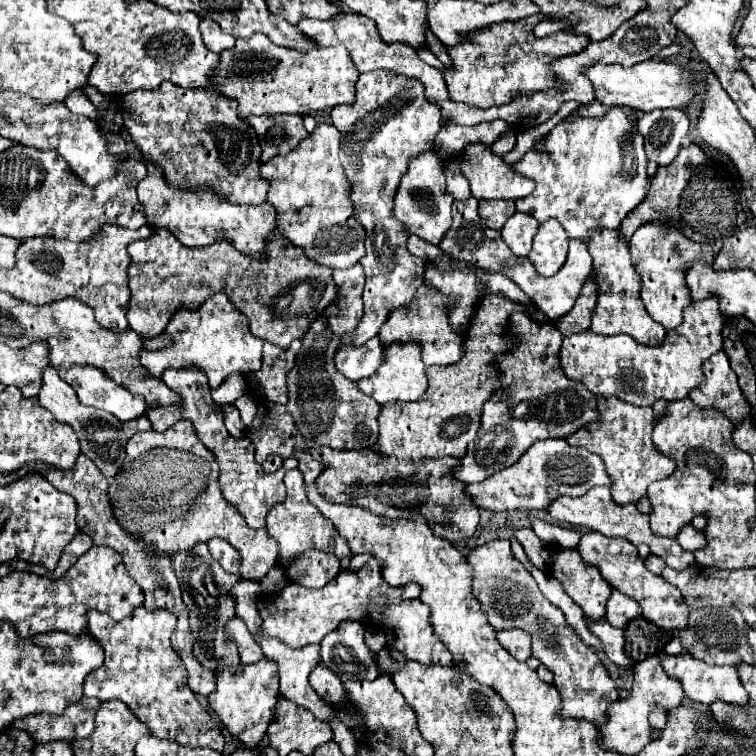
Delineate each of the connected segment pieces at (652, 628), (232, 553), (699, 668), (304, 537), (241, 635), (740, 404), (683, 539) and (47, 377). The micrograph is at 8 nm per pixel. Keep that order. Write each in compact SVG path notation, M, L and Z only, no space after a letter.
M635 618L625 626L625 654L633 662L641 662L657 650L663 650L665 644L673 638L669 630L661 630L655 624Z
M213 538L211 542L207 542L211 556L215 562L219 562L227 572L239 572L241 568L241 554L237 554L237 550L233 546L229 546L229 542L221 540L221 538Z
M657 652L655 656L659 656L663 670L669 676L673 676L673 678L677 678L681 682L681 686L685 690L685 696L695 704L709 706L715 700L723 700L723 702L729 702L729 704L745 704L749 700L745 688L741 686L737 670L733 666L709 666L709 664L705 664L701 660L691 658L687 652L681 652L677 656L671 656L671 654L665 654L665 652Z
M289 470L285 474L285 488L287 488L287 498L273 506L273 510L267 514L267 534L279 542L279 556L277 564L283 568L285 562L293 562L297 554L303 554L305 550L325 550L327 554L337 554L337 558L353 556L349 550L349 544L345 538L339 536L337 528L333 522L329 522L309 500L305 494L305 482L303 474L299 470Z
M233 618L233 620L229 620L229 624L225 628L227 628L227 632L231 632L231 636L237 644L241 664L253 664L253 662L259 662L263 658L261 648L257 646L257 642L253 642L253 636L249 634L245 622L241 622L239 618Z
M725 352L713 354L703 364L705 382L689 392L693 404L701 410L717 410L733 422L733 428L749 416L749 404L737 386L737 376L733 374Z
M691 524L683 526L683 530L677 534L677 540L689 552L701 550L701 546L705 546L705 534L701 530L695 530Z
M45 368L43 386L41 386L41 392L37 398L39 398L39 404L57 418L57 422L65 422L75 430L75 434L81 442L81 452L95 462L95 466L101 470L101 474L105 478L113 478L119 472L119 462L125 460L127 436L123 434L121 422L115 416L111 416L105 410L97 410L97 408L79 404L75 390L59 378L55 368Z

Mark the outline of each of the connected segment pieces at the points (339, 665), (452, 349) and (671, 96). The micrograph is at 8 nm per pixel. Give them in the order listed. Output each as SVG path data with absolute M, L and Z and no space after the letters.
M341 622L333 634L321 640L321 662L341 680L375 680L379 668L373 652L363 640L365 626L361 622Z
M429 290L427 296L417 294L415 300L411 304L399 306L397 310L393 310L393 314L389 314L385 326L381 328L381 344L387 348L395 342L405 344L405 342L417 342L423 352L423 364L425 366L449 366L455 364L461 354L463 354L463 340L459 334L455 334L449 324L447 324L447 300L437 292L437 290Z
M645 60L637 66L627 68L617 64L593 64L585 68L583 74L591 80L595 88L595 98L607 106L631 106L641 112L657 108L683 108L695 94L695 86L689 78L689 72L681 72L679 66L661 60Z

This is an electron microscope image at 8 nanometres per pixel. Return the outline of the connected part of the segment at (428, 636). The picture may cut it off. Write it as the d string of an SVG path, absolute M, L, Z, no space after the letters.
M415 598L415 600L405 600L403 604L397 604L397 606L389 606L389 610L385 610L385 620L393 622L393 626L385 626L387 644L399 650L401 654L405 654L405 658L421 664L441 664L441 666L451 664L449 650L431 634L429 606L425 606L421 600Z

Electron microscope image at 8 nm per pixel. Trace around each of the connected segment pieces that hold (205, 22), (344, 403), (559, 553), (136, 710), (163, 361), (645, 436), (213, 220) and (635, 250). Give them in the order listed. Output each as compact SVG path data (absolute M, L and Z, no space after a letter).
M201 18L201 34L203 42L211 52L221 52L225 48L235 46L235 38L231 34L225 34L217 22L211 22L211 18Z
M355 264L347 270L335 270L333 280L337 284L337 300L329 304L311 324L307 334L301 338L301 354L293 370L289 370L289 402L287 410L297 422L297 428L305 440L313 440L319 446L353 450L353 448L371 448L377 440L377 414L381 406L373 402L367 394L359 392L355 382L349 382L335 368L335 352L341 344L341 334L355 330L363 314L363 284L365 274L361 264Z
M553 548L551 576L555 576L565 592L577 602L585 616L601 620L605 616L605 602L611 594L611 586L601 578L599 570L587 564L577 550Z
M139 606L131 616L115 622L107 614L89 610L87 622L89 636L93 636L105 650L105 662L99 670L87 674L83 684L85 696L99 698L101 702L121 700L155 738L175 740L181 746L223 750L221 724L207 714L189 690L187 670L171 648L169 638L177 624L175 614L169 610L147 610L145 606Z
M213 294L197 310L177 310L167 324L165 334L173 338L173 346L165 346L165 350L143 348L139 354L143 368L153 378L161 378L167 368L197 368L207 374L209 388L215 390L229 374L257 372L261 366L263 340L251 334L247 318L227 300L225 294Z
M597 396L597 410L599 410L597 422L589 422L589 426L577 430L565 440L571 446L583 446L593 454L599 454L611 478L613 500L617 504L629 504L629 502L635 504L639 502L639 498L645 496L645 490L651 482L663 480L675 470L675 462L671 458L661 456L651 442L651 432L655 426L652 407L633 406L615 396L611 398Z
M147 164L147 170L147 176L137 185L137 196L145 210L147 226L153 230L169 230L187 248L207 248L219 240L229 240L241 254L263 262L267 240L277 230L273 206L267 202L261 206L231 204L229 200L219 198L213 190L175 190L165 184L161 168Z
M659 222L643 224L629 242L631 262L635 262L637 274L641 276L641 300L649 312L649 316L659 322L665 330L675 330L683 320L683 308L691 304L689 288L685 284L685 268L695 260L703 258L707 262L713 260L713 250L709 244L697 244L681 236L675 228L669 228L667 234L661 230Z

